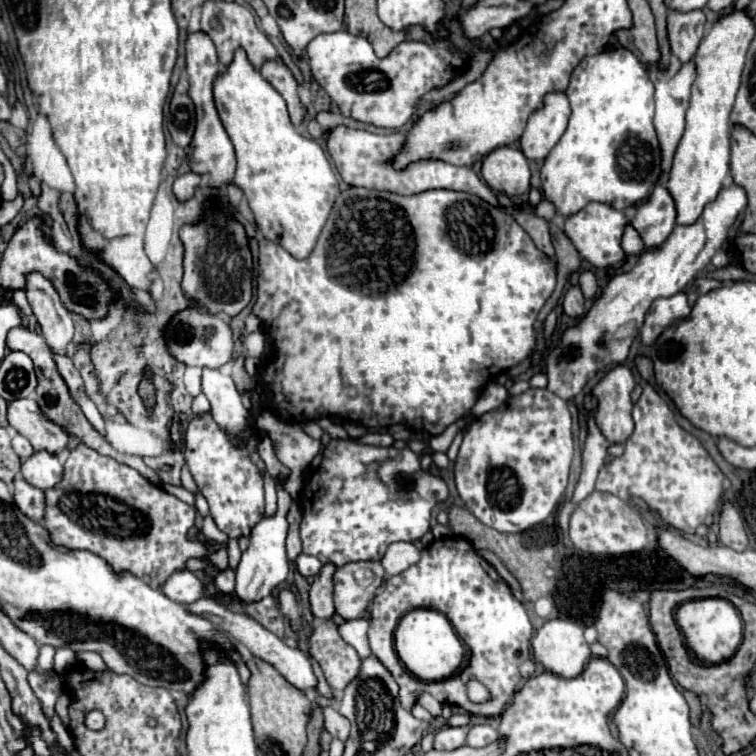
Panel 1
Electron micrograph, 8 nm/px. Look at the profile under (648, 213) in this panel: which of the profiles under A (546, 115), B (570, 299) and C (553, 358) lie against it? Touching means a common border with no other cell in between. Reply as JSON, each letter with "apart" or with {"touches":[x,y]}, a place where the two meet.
{"A":"apart","B":"apart","C":{"touches":[662,241]}}

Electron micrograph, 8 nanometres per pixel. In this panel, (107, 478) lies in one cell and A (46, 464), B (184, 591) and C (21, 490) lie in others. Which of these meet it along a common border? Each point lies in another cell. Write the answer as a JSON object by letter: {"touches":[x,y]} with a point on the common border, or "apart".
{"A":{"touches":[59,482]},"B":{"touches":[170,575]},"C":{"touches":[43,506]}}

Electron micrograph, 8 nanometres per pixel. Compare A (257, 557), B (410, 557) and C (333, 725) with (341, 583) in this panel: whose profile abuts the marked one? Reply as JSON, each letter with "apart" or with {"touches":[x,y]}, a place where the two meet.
{"A":"apart","B":{"touches":[383,568]},"C":"apart"}

